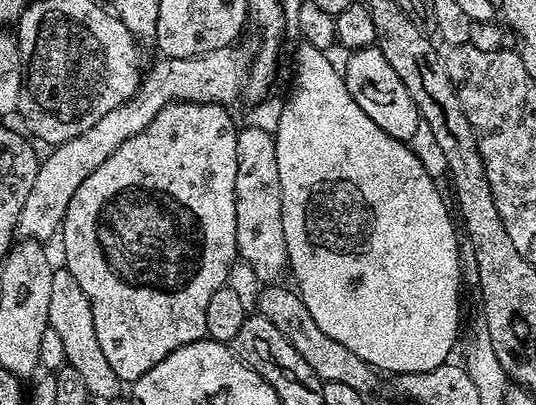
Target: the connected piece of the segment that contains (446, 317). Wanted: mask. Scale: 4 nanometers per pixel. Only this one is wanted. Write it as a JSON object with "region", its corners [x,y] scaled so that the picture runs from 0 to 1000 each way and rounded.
{"region":[[[560,109],[552,123],[552,225],[535,235],[526,296],[511,333],[515,383],[519,385],[519,454],[526,464],[526,573],[534,583],[534,622],[537,625],[535,664],[545,667],[550,714],[560,728],[563,751],[571,751],[578,780],[586,780],[586,800],[616,830],[616,840],[631,840],[631,849],[653,859],[660,879],[675,879],[683,899],[703,916],[726,914],[726,926],[763,923],[765,919],[795,919],[802,909],[817,909],[838,891],[843,852],[851,844],[851,822],[858,815],[858,706],[862,709],[862,659],[858,654],[860,590],[851,590],[854,558],[840,526],[840,509],[828,501],[821,469],[810,442],[799,432],[791,400],[767,368],[759,351],[744,351],[735,336],[713,326],[675,267],[653,237],[642,205],[640,180],[612,146],[606,126],[573,109]]]}

